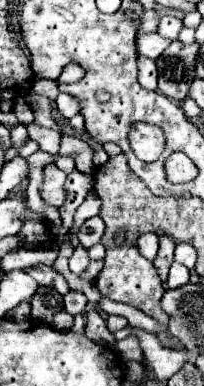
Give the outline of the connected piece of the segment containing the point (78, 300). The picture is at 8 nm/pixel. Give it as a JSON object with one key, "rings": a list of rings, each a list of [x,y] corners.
{"rings":[[[68,292],[66,298],[64,298],[64,304],[66,304],[66,312],[76,316],[76,314],[82,314],[84,312],[84,306],[86,306],[86,296],[80,294],[80,292]]]}

